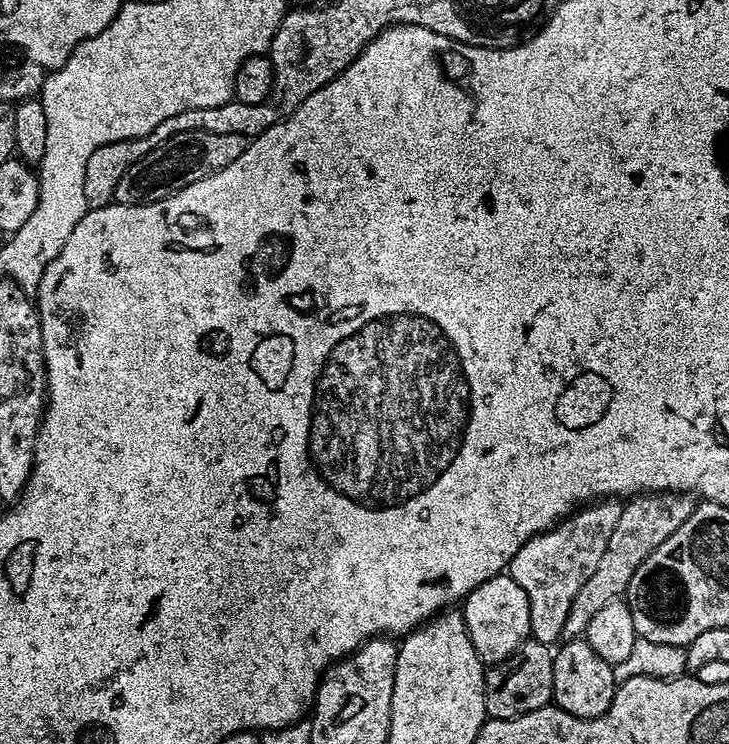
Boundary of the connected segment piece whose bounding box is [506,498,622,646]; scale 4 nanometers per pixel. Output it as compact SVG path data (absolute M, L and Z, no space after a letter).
M597 499L573 512L571 516L565 516L554 527L532 536L524 543L522 550L518 550L518 554L514 554L506 572L507 575L514 578L514 582L518 582L518 586L522 586L522 590L526 590L526 598L530 602L531 639L552 646L564 636L566 614L570 614L570 606L574 603L578 590L582 590L586 578L590 578L590 574L594 574L594 570L598 567L598 561L606 550L606 542L610 542L610 533L613 532L620 517L621 507L619 499Z

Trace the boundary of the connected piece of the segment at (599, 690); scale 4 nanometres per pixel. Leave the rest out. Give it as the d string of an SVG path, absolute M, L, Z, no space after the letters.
M583 638L565 639L555 649L552 661L554 662L552 704L555 707L566 710L566 714L574 714L578 718L587 720L598 718L606 714L606 710L610 710L610 702L614 702L614 694L618 687L615 670L613 665L598 658L598 654L590 650L587 640Z

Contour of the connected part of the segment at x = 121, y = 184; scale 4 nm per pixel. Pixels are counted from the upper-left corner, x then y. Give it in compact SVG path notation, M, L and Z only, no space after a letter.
M194 130L193 132L179 132L164 140L150 154L146 154L118 181L116 187L117 204L149 204L158 202L186 186L190 182L198 182L218 170L222 166L230 166L242 150L246 150L249 137L238 134L210 134L206 130Z

